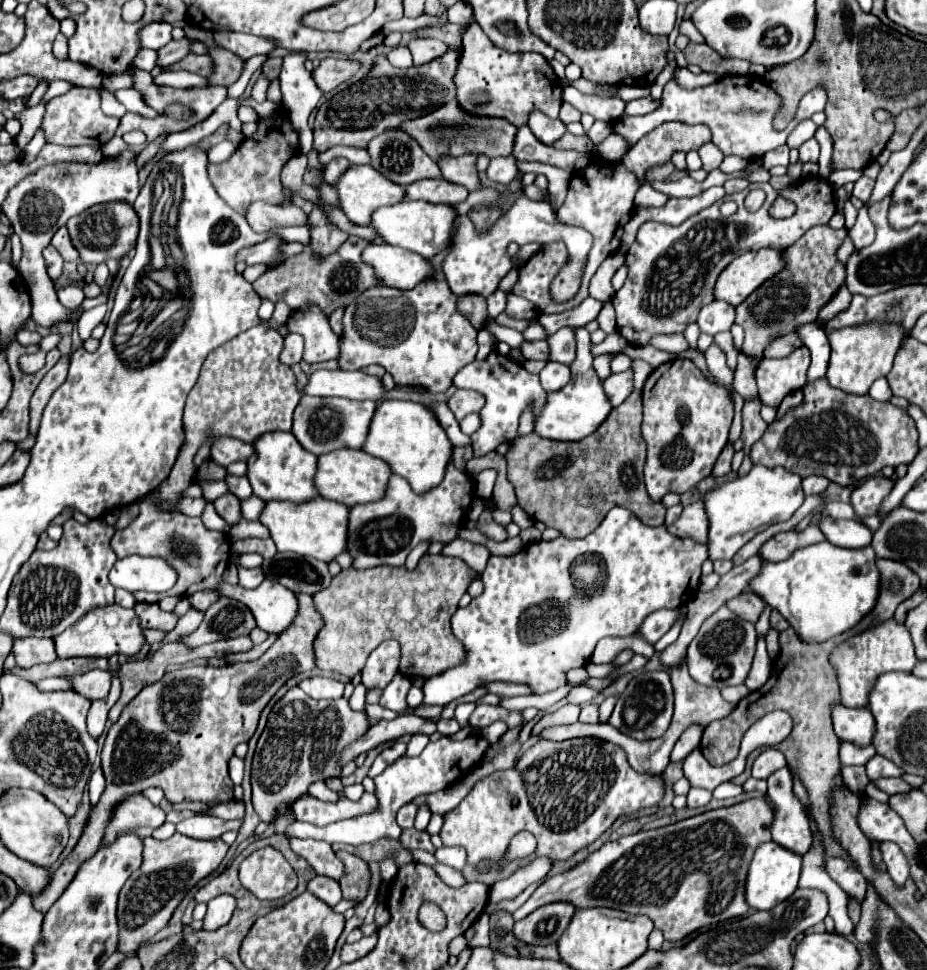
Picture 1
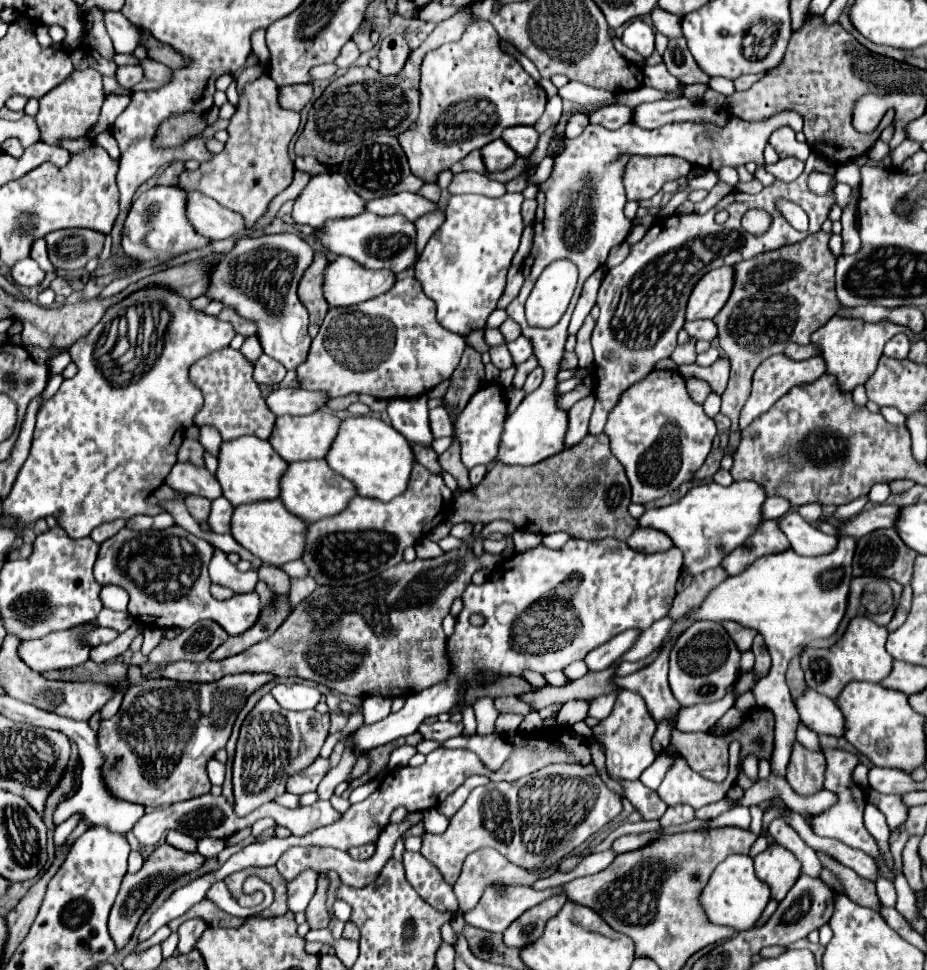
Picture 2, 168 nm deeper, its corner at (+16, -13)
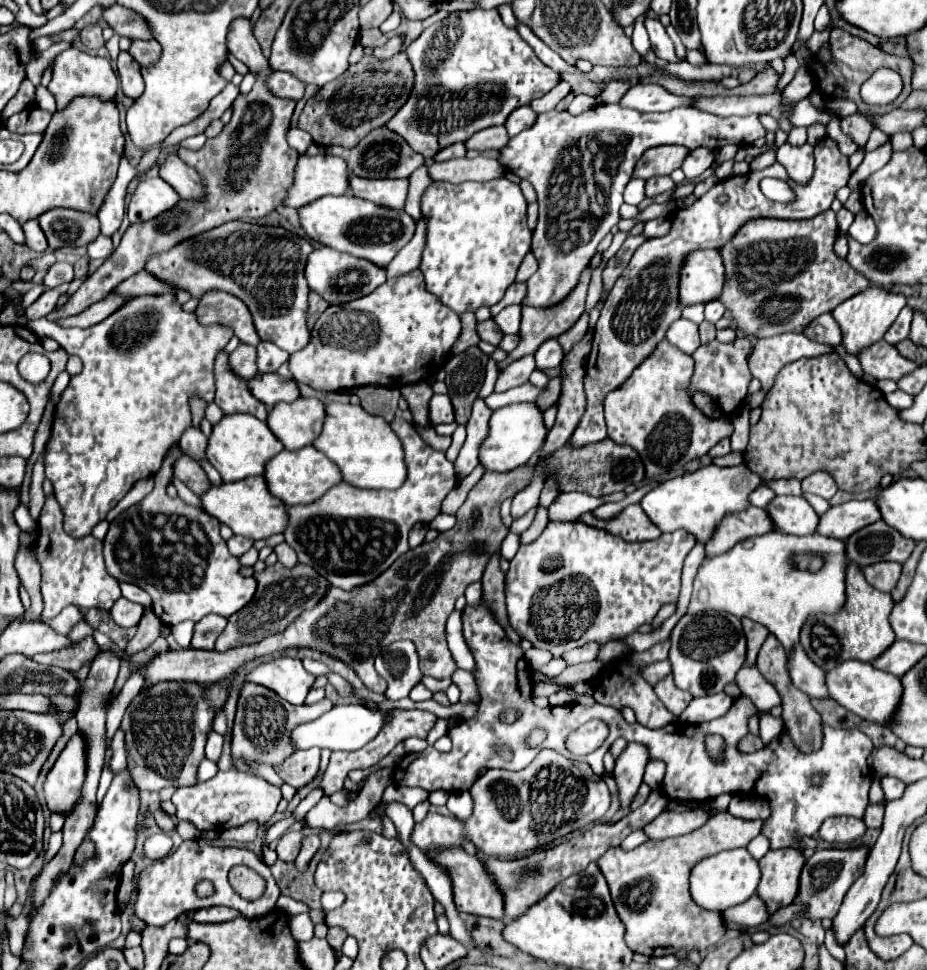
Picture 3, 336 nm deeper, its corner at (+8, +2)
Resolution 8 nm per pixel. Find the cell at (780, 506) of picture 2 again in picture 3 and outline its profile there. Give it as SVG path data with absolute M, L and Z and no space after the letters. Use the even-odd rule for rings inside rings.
M760 485L760 487L756 489L756 493L752 493L752 495L750 495L750 503L752 503L754 507L766 509L766 507L768 507L768 503L770 503L774 497L776 497L776 493L774 493L768 485Z

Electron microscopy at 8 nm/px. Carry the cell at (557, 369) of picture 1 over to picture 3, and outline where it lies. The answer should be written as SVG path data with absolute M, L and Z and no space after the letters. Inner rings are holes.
M548 339L544 341L538 351L536 351L536 367L538 369L552 369L552 367L558 367L562 363L562 347L558 343L558 339Z

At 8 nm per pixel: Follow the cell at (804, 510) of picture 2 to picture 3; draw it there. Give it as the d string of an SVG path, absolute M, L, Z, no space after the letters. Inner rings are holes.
M812 473L802 481L802 493L812 493L812 495L820 495L824 499L832 499L832 495L838 491L834 479L828 473Z

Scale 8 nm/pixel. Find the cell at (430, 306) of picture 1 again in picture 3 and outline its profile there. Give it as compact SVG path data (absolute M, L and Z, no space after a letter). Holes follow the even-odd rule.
M420 269L404 273L400 277L386 279L370 295L344 305L330 305L312 329L310 343L290 355L290 371L298 383L306 383L320 391L340 391L360 385L384 385L402 387L408 383L420 383L432 377L450 357L452 345L460 337L460 317L446 305L440 305L438 297L432 297L424 289L424 275Z

